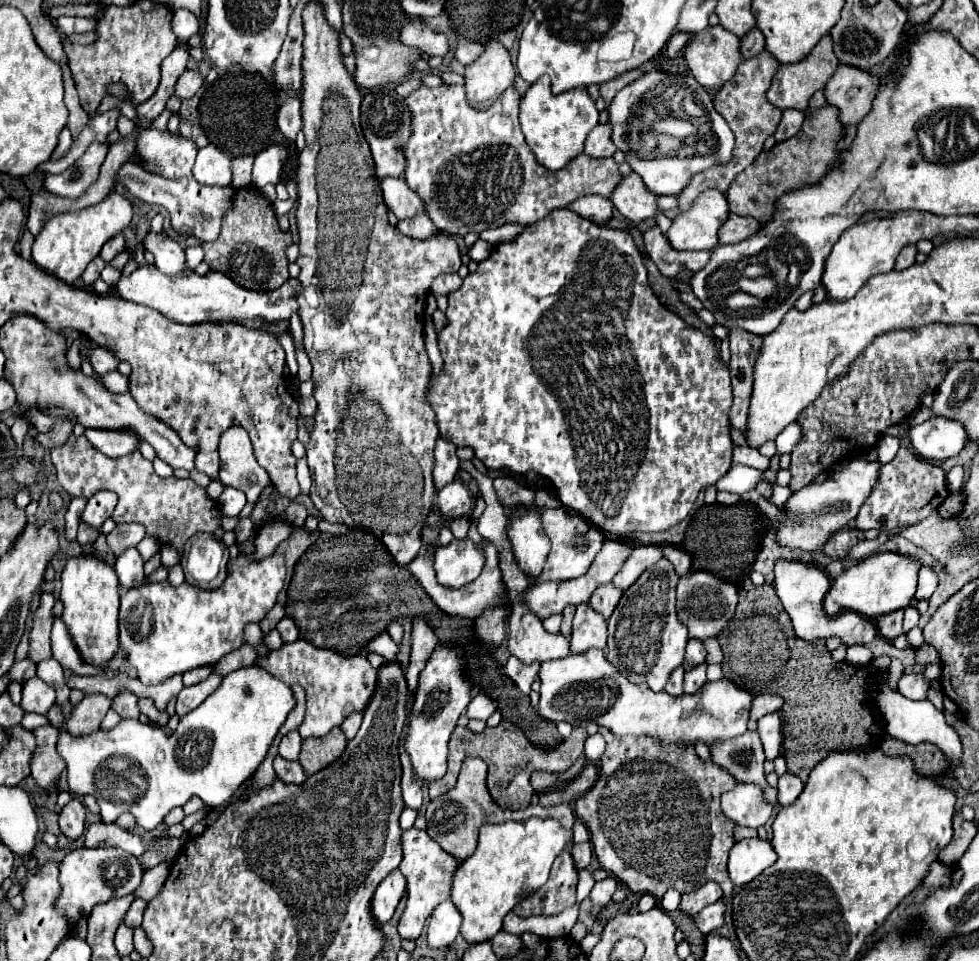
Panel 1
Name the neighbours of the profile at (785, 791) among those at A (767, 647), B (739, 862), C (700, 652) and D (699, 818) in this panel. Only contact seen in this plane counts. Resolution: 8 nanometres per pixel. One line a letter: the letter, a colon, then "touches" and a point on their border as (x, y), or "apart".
A: touches (797, 776)
B: apart
C: apart
D: apart

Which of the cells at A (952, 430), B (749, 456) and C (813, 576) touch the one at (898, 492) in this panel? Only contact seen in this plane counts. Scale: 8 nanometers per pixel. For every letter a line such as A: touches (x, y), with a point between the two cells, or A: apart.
A: touches (921, 457)
B: apart
C: apart

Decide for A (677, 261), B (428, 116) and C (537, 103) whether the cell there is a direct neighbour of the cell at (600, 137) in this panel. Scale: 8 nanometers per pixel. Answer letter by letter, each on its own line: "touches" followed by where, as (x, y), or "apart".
A: apart
B: touches (596, 157)
C: touches (586, 137)

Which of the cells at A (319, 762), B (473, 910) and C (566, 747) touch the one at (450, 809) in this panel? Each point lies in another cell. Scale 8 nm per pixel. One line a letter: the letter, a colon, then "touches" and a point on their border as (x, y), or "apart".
A: apart
B: touches (515, 821)
C: touches (486, 785)

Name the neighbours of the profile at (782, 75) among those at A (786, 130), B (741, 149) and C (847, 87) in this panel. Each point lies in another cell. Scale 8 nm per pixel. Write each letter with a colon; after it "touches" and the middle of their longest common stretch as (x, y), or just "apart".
A: touches (794, 108)
B: touches (767, 90)
C: touches (831, 76)

